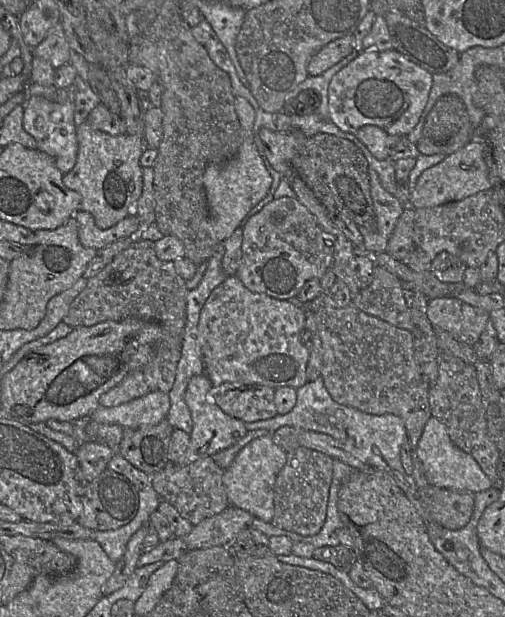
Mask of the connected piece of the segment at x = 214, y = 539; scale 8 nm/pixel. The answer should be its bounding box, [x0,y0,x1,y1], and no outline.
[182,504,254,550]

